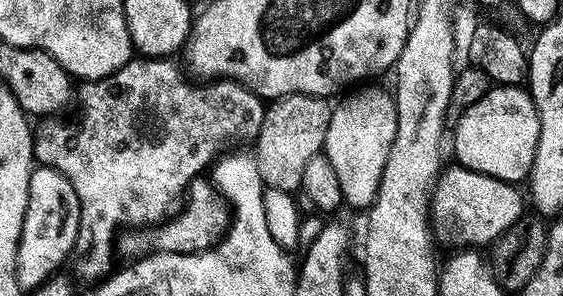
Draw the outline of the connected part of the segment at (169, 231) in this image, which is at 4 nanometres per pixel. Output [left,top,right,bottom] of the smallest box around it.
[117,179,232,258]

